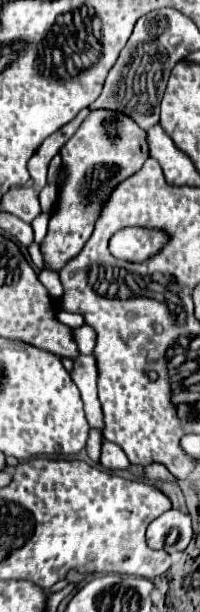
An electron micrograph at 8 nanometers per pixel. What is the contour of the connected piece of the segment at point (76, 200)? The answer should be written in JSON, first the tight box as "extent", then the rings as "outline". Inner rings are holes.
{"extent":[41,110,149,272],"outline":[[[91,110],[79,130],[59,150],[63,182],[59,186],[57,204],[49,218],[49,230],[41,242],[45,270],[59,272],[73,260],[89,240],[95,222],[109,200],[115,186],[141,170],[149,158],[147,132],[137,126],[133,118],[117,110]]]}

